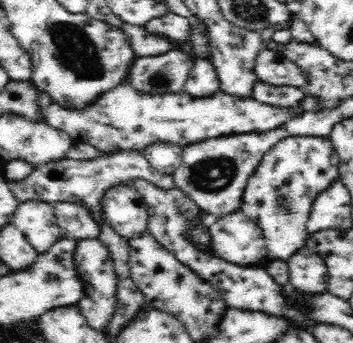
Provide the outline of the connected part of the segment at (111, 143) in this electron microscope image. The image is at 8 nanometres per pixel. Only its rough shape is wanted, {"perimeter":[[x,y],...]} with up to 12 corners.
{"perimeter":[[125,81],[81,111],[40,94],[49,126],[106,154],[264,133],[320,108]]}

